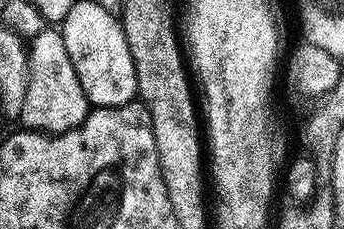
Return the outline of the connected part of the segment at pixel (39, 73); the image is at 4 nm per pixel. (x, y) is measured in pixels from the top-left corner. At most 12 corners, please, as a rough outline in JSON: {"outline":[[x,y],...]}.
{"outline":[[60,28],[28,42],[26,129],[56,135],[91,111]]}

